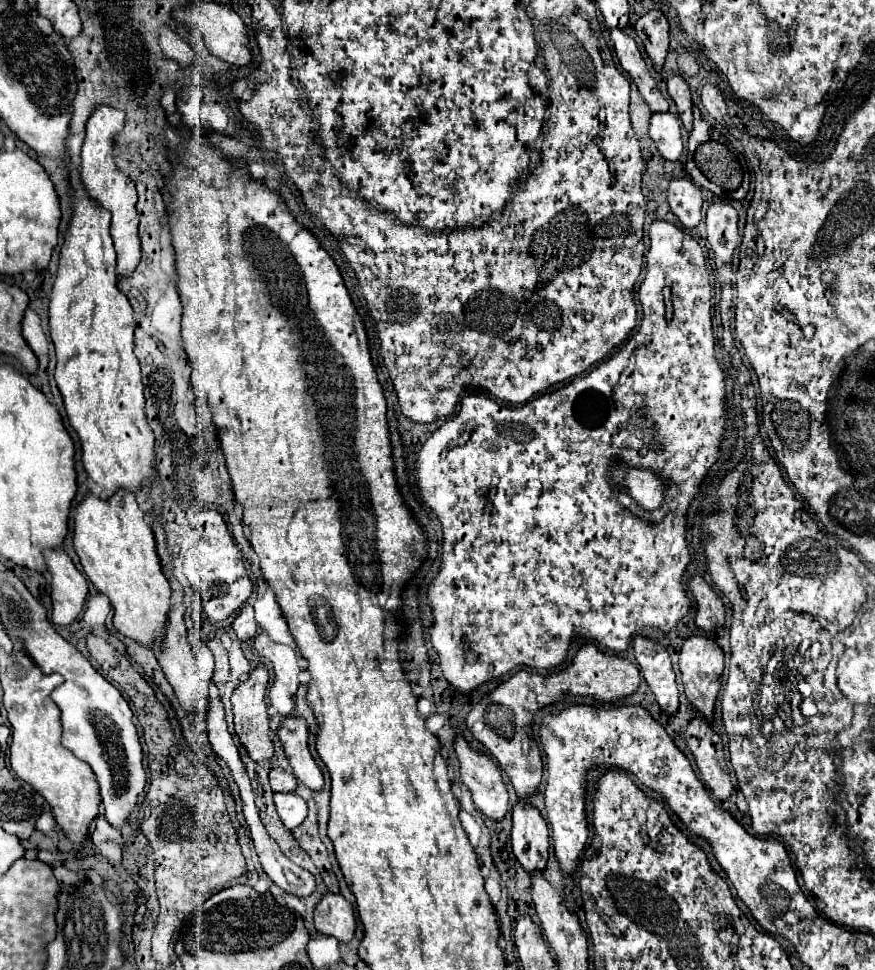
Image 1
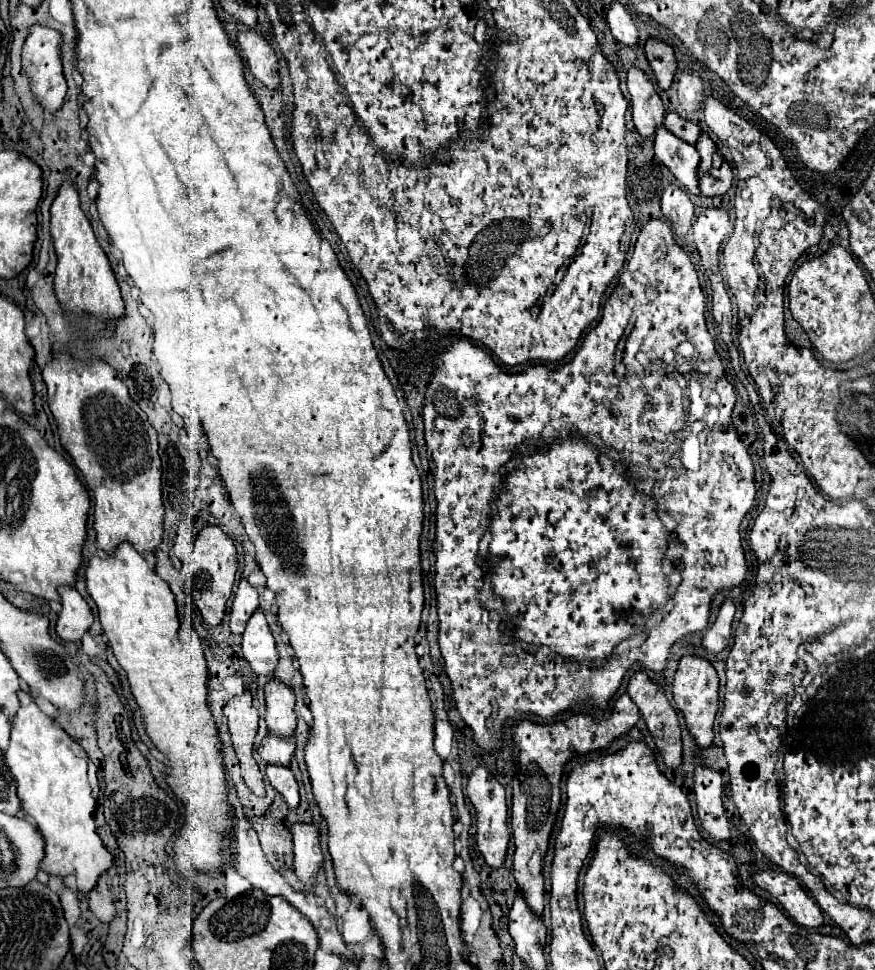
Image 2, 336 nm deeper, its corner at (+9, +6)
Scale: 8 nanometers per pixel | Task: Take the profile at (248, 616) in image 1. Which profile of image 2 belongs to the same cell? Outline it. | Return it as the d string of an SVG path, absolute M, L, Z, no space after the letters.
M241 580L237 594L233 598L231 604L231 612L229 612L229 628L233 634L241 634L245 630L247 620L253 616L253 612L259 608L259 600L257 600L257 590L247 582Z

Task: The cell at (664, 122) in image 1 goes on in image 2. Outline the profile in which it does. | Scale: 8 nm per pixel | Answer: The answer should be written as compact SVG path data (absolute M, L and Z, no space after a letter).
M665 126L655 132L655 156L661 164L665 164L671 174L693 194L701 194L697 188L697 166L699 166L699 152L693 144L679 140L671 134Z

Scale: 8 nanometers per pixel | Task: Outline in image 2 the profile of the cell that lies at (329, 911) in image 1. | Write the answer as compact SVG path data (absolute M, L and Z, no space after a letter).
M295 824L293 834L293 870L305 884L315 884L315 878L323 866L323 854L319 848L319 830L313 824Z

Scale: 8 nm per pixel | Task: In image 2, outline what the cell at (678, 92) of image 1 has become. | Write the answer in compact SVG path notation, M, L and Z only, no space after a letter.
M667 112L667 116L665 116L665 128L669 132L673 132L675 136L679 136L681 140L687 140L689 144L695 144L697 138L699 138L699 132L701 132L701 128L695 122L691 122L687 118L681 118L675 112Z

